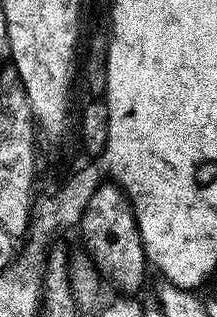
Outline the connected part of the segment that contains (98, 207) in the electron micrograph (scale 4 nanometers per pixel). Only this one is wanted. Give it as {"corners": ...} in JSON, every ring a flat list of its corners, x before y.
{"corners":[[106,182,99,186,82,214,79,229,85,239,85,248,89,251,86,252,88,259,92,260,94,268,110,285,118,284,122,293,133,294,145,280,147,261,129,195,123,191,121,185]]}

